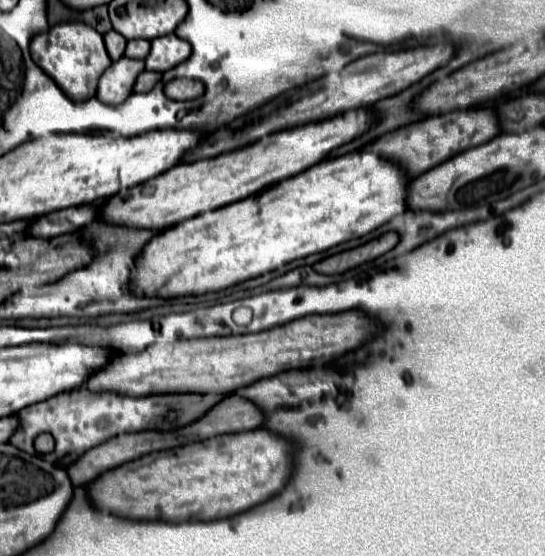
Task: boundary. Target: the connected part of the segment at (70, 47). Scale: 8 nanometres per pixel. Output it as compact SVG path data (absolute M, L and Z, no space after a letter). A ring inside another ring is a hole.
M59 22L45 34L37 34L31 40L31 56L45 74L49 74L61 90L73 100L93 98L97 90L97 78L109 66L111 58L105 50L103 36L85 22Z

